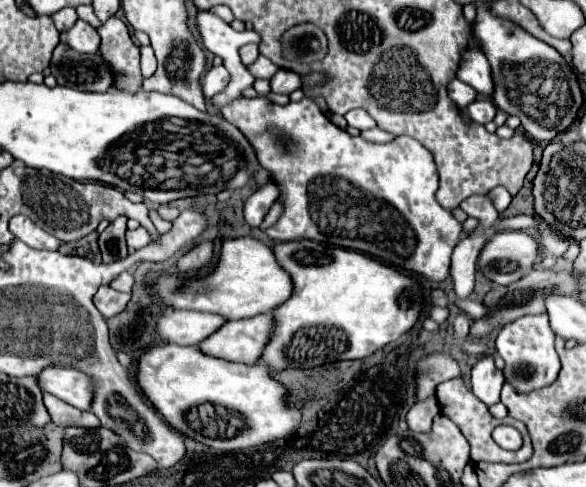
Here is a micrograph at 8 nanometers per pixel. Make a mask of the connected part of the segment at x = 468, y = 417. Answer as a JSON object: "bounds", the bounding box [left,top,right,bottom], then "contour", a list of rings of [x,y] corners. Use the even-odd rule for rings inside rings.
{"bounds":[436,378,532,464],"contour":[[[454,378],[454,380],[446,380],[446,382],[442,382],[442,384],[438,386],[438,390],[436,390],[436,396],[438,396],[438,402],[440,402],[442,412],[444,412],[452,422],[458,424],[458,428],[462,430],[462,434],[464,434],[466,440],[470,442],[470,446],[472,446],[472,460],[474,460],[474,462],[486,460],[486,462],[514,464],[514,462],[526,462],[526,460],[532,456],[532,444],[528,444],[530,438],[528,438],[526,426],[524,426],[522,422],[510,418],[510,416],[506,416],[504,420],[496,420],[496,418],[488,412],[488,408],[482,406],[482,402],[478,402],[478,398],[474,398],[474,394],[464,386],[462,378]],[[500,424],[514,426],[514,428],[522,434],[524,444],[522,444],[520,450],[526,450],[526,452],[518,452],[518,450],[516,450],[516,452],[508,452],[508,450],[502,450],[502,448],[492,440],[490,434],[492,434],[492,430],[494,430],[496,426],[500,426]]]}

